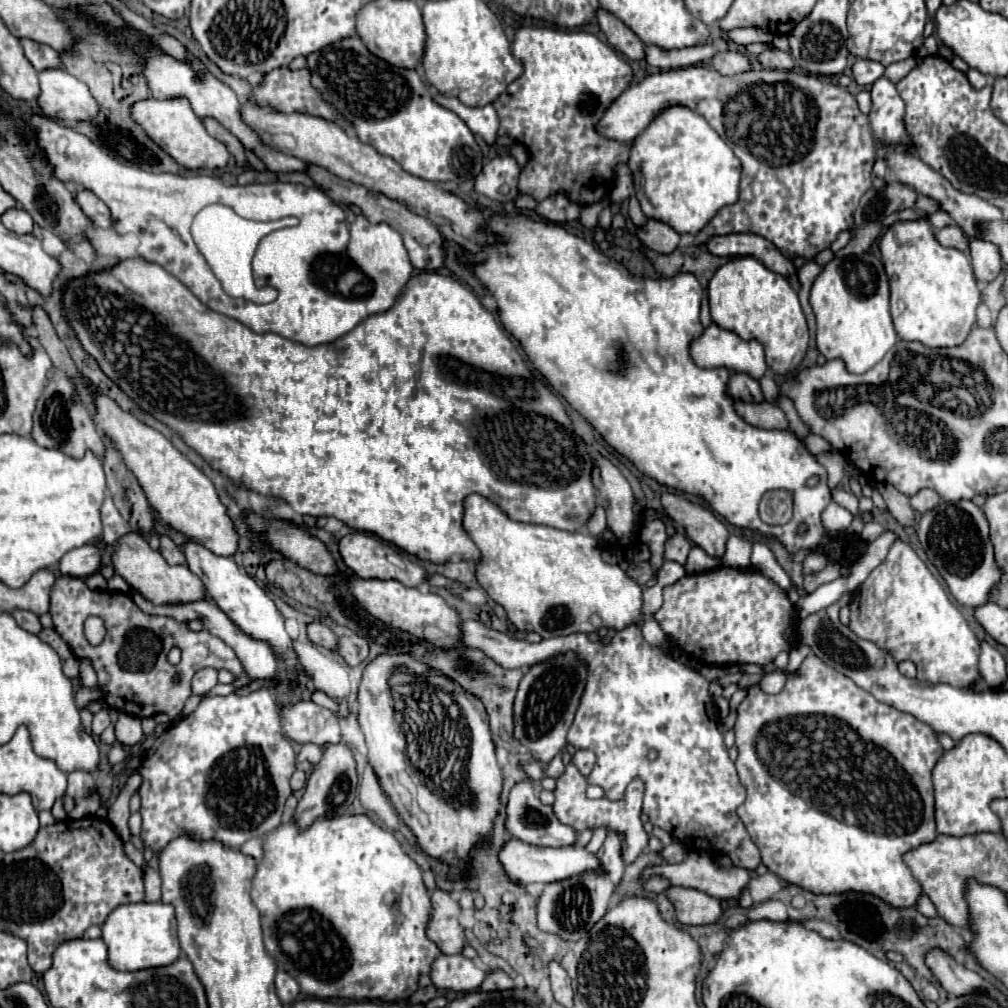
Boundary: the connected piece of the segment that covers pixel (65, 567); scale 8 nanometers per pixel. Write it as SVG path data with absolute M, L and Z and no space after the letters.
M88 543L84 547L76 547L60 559L58 569L62 575L70 577L88 577L100 569L100 549L94 543Z

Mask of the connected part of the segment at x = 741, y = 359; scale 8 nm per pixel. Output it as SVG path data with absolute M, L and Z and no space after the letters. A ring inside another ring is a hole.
M710 323L704 335L692 343L690 355L698 367L726 367L728 371L748 373L754 379L760 379L768 369L764 349L758 341L740 339L716 323Z

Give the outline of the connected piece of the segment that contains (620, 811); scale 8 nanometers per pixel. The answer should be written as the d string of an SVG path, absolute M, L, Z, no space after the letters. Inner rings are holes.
M570 763L566 765L566 771L556 779L556 803L554 803L554 815L558 817L560 823L564 825L572 825L578 833L584 831L586 827L600 827L600 825L606 825L610 827L610 831L616 831L622 841L626 843L626 847L622 849L622 857L626 863L632 863L642 851L644 847L648 845L648 833L644 831L642 827L642 821L640 821L640 815L642 815L642 797L644 797L644 781L642 779L634 779L628 789L626 789L626 795L622 801L610 801L610 799L588 799L586 797L586 777L580 775L580 771Z

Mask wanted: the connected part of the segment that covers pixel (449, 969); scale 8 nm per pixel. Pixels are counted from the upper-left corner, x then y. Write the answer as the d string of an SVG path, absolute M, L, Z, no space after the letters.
M440 953L430 969L430 979L438 989L454 989L460 993L476 991L484 981L486 971L478 969L464 955Z

